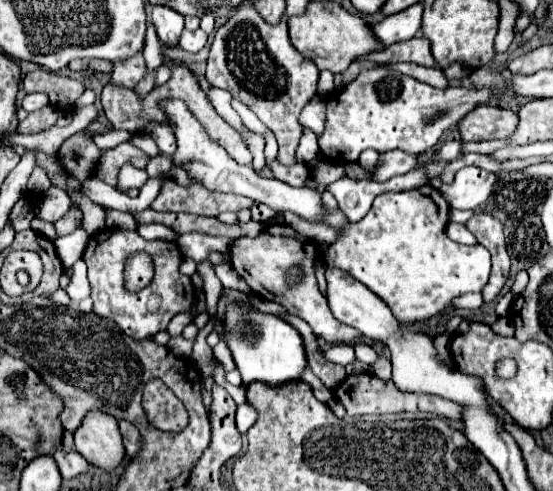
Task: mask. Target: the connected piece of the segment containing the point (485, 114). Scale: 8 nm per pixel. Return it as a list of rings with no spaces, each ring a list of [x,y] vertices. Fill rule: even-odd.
[[[478,105],[460,121],[460,133],[464,141],[508,139],[516,127],[518,127],[516,111],[492,105]]]

